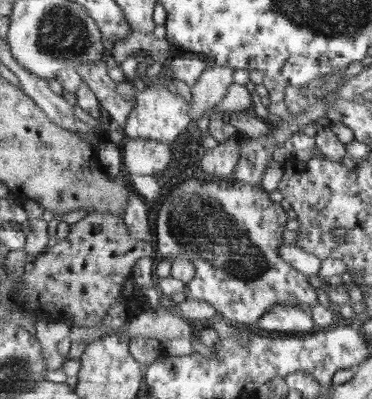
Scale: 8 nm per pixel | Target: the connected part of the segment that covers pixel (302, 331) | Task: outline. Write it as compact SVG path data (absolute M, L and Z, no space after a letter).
M279 304L269 308L256 327L267 331L294 332L297 336L311 335L316 322L309 310L292 305Z

